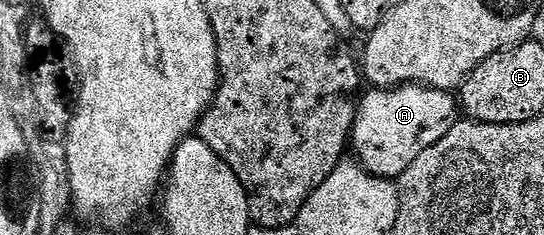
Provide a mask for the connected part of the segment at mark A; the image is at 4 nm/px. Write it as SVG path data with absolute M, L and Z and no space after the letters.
M422 84L373 88L367 92L364 99L359 100L354 115L352 151L357 155L357 162L370 175L382 179L397 180L420 153L444 137L455 122L455 113L458 113L458 103L451 92L436 91Z

